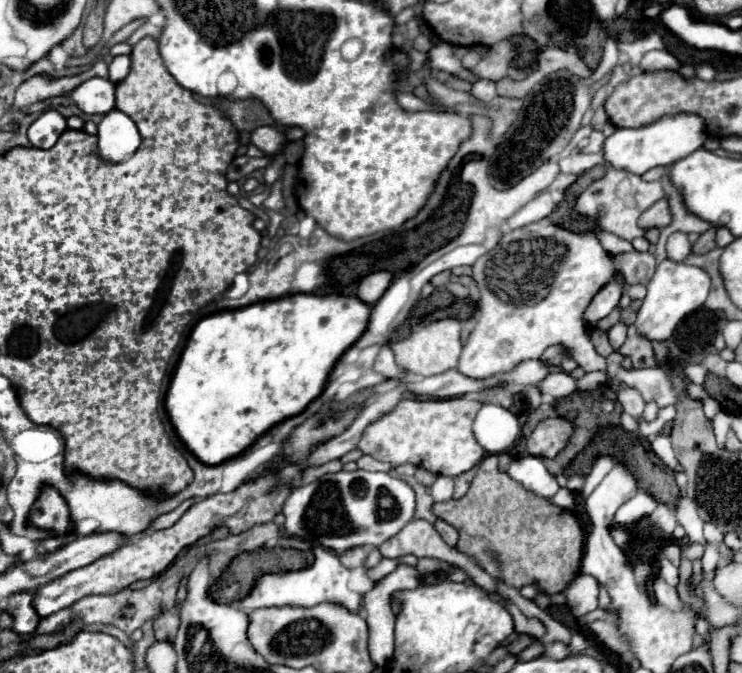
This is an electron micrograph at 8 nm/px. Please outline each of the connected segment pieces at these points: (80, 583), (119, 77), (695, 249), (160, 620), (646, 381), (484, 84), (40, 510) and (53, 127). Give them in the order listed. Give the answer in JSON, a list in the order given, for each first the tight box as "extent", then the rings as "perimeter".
[{"extent":[34,470,292,618],"perimeter":[[[268,470],[254,482],[242,484],[234,492],[204,498],[204,500],[196,502],[172,528],[150,530],[146,534],[140,534],[140,536],[132,538],[126,546],[92,562],[90,566],[82,566],[78,570],[64,574],[62,578],[56,578],[50,584],[44,584],[42,588],[36,590],[36,596],[34,596],[36,612],[40,614],[40,618],[46,618],[46,616],[74,604],[76,600],[80,600],[84,596],[116,594],[138,580],[160,576],[174,562],[174,558],[178,556],[178,552],[182,548],[208,536],[218,526],[228,526],[228,530],[232,534],[240,534],[240,532],[250,530],[256,524],[274,520],[274,516],[282,510],[282,504],[292,490],[292,488],[274,488],[274,476],[276,476],[276,470]]]},{"extent":[108,56,130,84],"perimeter":[[[116,56],[110,64],[108,64],[108,70],[110,70],[110,82],[118,84],[126,78],[126,74],[130,72],[130,58],[128,56]]]},{"extent":[692,228,716,254],"perimeter":[[[710,228],[704,234],[700,234],[700,238],[696,240],[696,244],[692,246],[692,254],[706,254],[706,252],[714,250],[716,248],[714,236],[716,236],[716,228]]]},{"extent":[154,610,180,640],"perimeter":[[[168,610],[160,612],[156,618],[154,618],[154,632],[156,632],[156,638],[158,640],[174,640],[176,636],[176,630],[180,626],[180,618],[178,614],[172,614]]]},{"extent":[618,366,676,406],"perimeter":[[[618,366],[618,380],[636,388],[644,402],[656,402],[658,406],[676,404],[676,392],[670,390],[670,380],[660,368],[624,368]]]},{"extent":[472,80,496,102],"perimeter":[[[478,80],[478,82],[472,86],[472,94],[474,94],[478,100],[490,102],[490,100],[496,96],[496,84],[494,84],[492,80]]]},{"extent":[28,484,70,536],"perimeter":[[[44,484],[34,500],[28,524],[38,530],[52,532],[54,536],[66,536],[70,532],[70,510],[66,500],[50,484]]]},{"extent":[28,110,66,148],"perimeter":[[[46,110],[28,128],[28,140],[36,148],[52,148],[66,128],[66,116],[62,116],[58,110]]]}]

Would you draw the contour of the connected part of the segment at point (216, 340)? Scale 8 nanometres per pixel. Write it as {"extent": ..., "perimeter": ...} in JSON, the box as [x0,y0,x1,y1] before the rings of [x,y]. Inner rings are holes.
{"extent":[165,294,370,466],"perimeter":[[[288,294],[202,318],[186,344],[165,399],[186,448],[208,466],[250,448],[274,424],[300,414],[326,388],[338,358],[362,336],[370,306],[344,294]]]}

